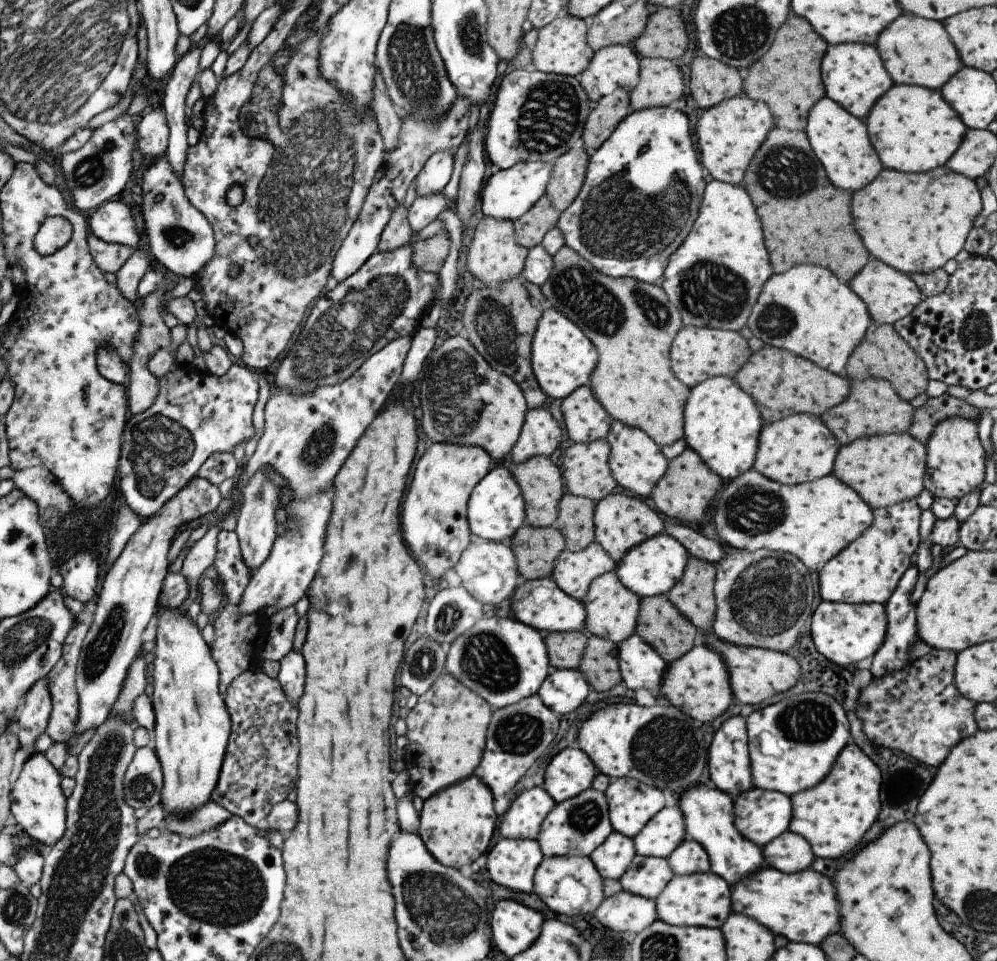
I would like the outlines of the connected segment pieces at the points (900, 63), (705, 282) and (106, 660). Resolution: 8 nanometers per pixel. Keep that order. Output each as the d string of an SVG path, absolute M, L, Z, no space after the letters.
M913 14L900 16L877 37L874 47L879 52L883 68L895 85L917 85L939 90L963 64L943 24L923 20Z
M713 179L705 186L691 232L671 254L659 286L665 292L667 301L679 312L682 326L737 332L747 323L748 314L761 292L761 284L769 278L769 274L771 266L767 262L763 230L759 226L753 200L740 185L726 184Z
M196 477L186 489L180 490L175 498L167 502L163 514L143 520L108 570L102 591L97 597L99 604L95 622L87 634L78 665L79 723L73 738L67 740L66 748L77 742L83 732L91 728L97 729L111 717L115 704L122 697L131 664L134 664L141 652L143 632L149 626L151 618L157 615L170 567L167 556L172 542L184 525L191 523L194 526L201 516L215 513L221 502L223 496L219 488Z

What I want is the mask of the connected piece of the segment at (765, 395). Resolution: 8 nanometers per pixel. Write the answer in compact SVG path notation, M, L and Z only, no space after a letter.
M764 345L752 352L732 380L755 400L763 423L775 422L791 414L811 414L819 417L825 410L837 406L849 395L850 380L819 368L800 356L787 354L787 350Z

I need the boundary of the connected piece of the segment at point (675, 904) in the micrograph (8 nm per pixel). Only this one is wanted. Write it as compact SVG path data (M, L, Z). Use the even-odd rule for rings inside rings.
M713 872L674 875L655 900L657 920L677 927L721 929L731 910L731 890L723 878Z

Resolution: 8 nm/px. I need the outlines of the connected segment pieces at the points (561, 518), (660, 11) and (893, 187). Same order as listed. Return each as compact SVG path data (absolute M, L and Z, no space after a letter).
M573 494L558 500L558 515L552 522L564 537L564 548L575 552L585 548L594 540L593 509L594 501Z
M656 8L649 13L641 35L633 42L638 57L673 61L686 51L687 35L679 9Z
M945 166L935 167L933 170L929 170L929 172L923 172L923 174L901 174L901 172L895 172L895 170L881 169L881 174L877 174L877 176L871 180L869 186L863 186L863 190L857 190L857 192L853 194L853 198L851 198L853 228L855 232L863 238L861 242L863 242L863 246L865 246L865 250L867 250L875 260L879 260L883 262L883 264L887 264L887 266L891 266L891 268L895 268L895 270L899 270L899 272L908 275L930 273L934 270L941 269L945 262L953 259L957 252L963 248L965 238L967 238L967 234L969 234L969 230L971 230L973 226L973 220L975 220L975 216L978 216L981 211L979 191L980 189L975 186L975 179L965 178L965 176L955 173Z

